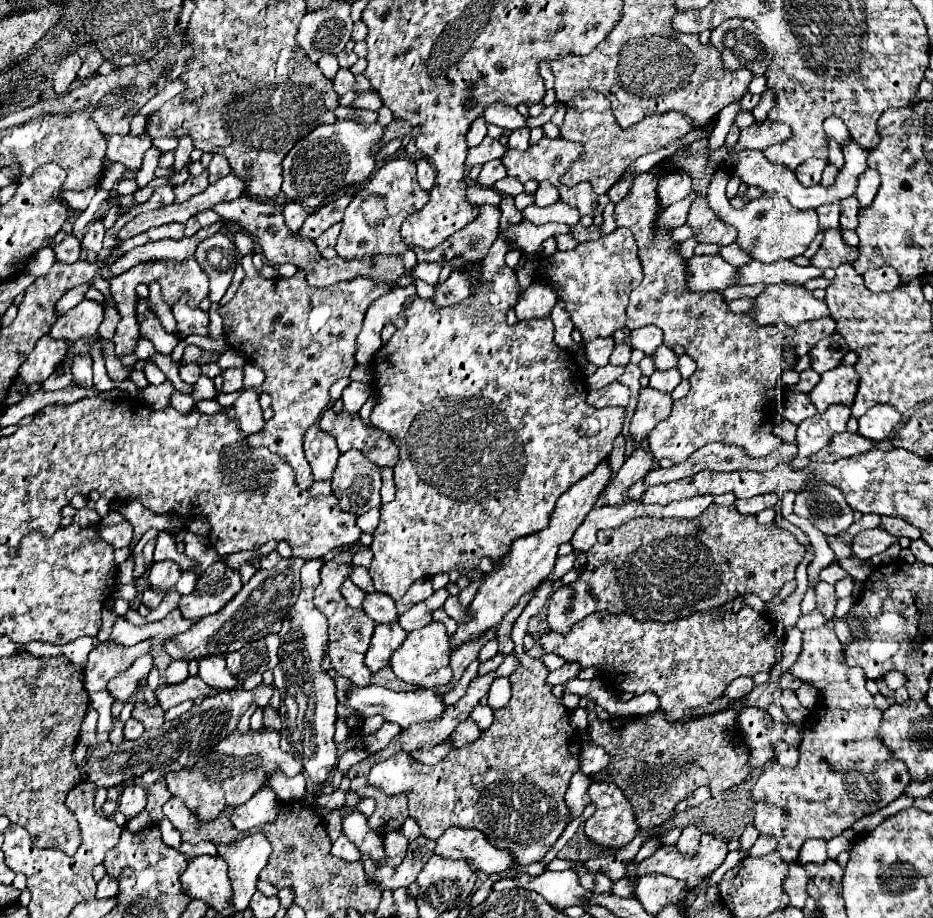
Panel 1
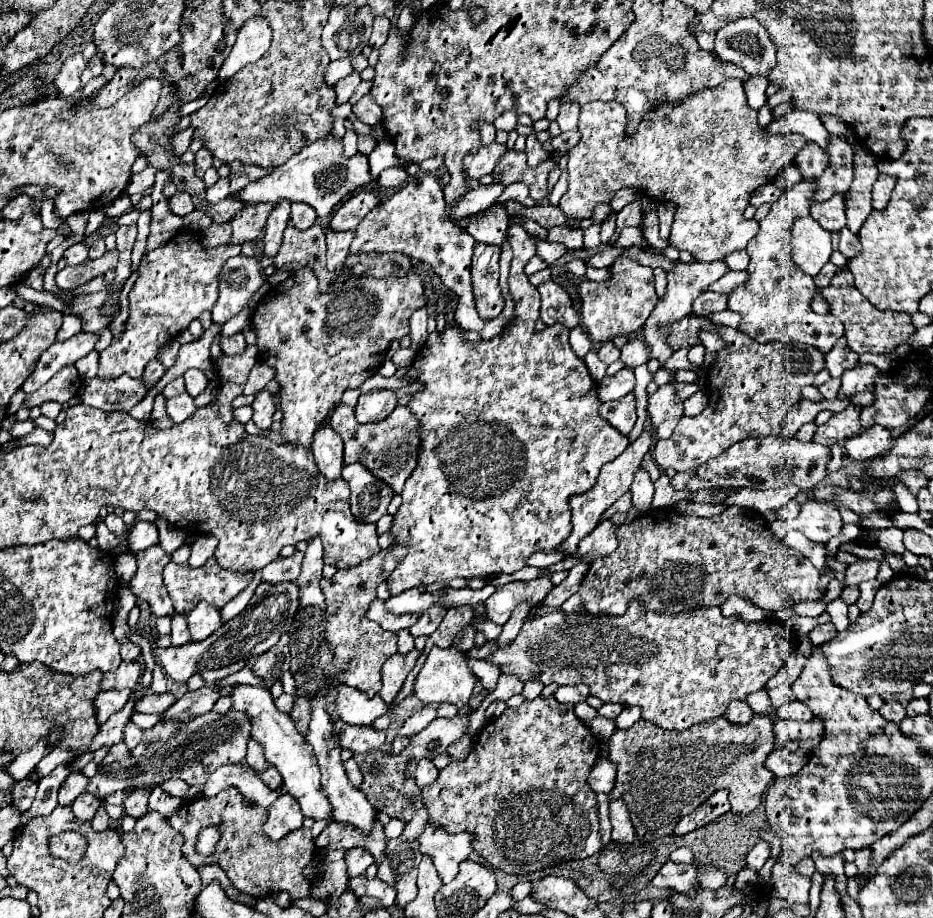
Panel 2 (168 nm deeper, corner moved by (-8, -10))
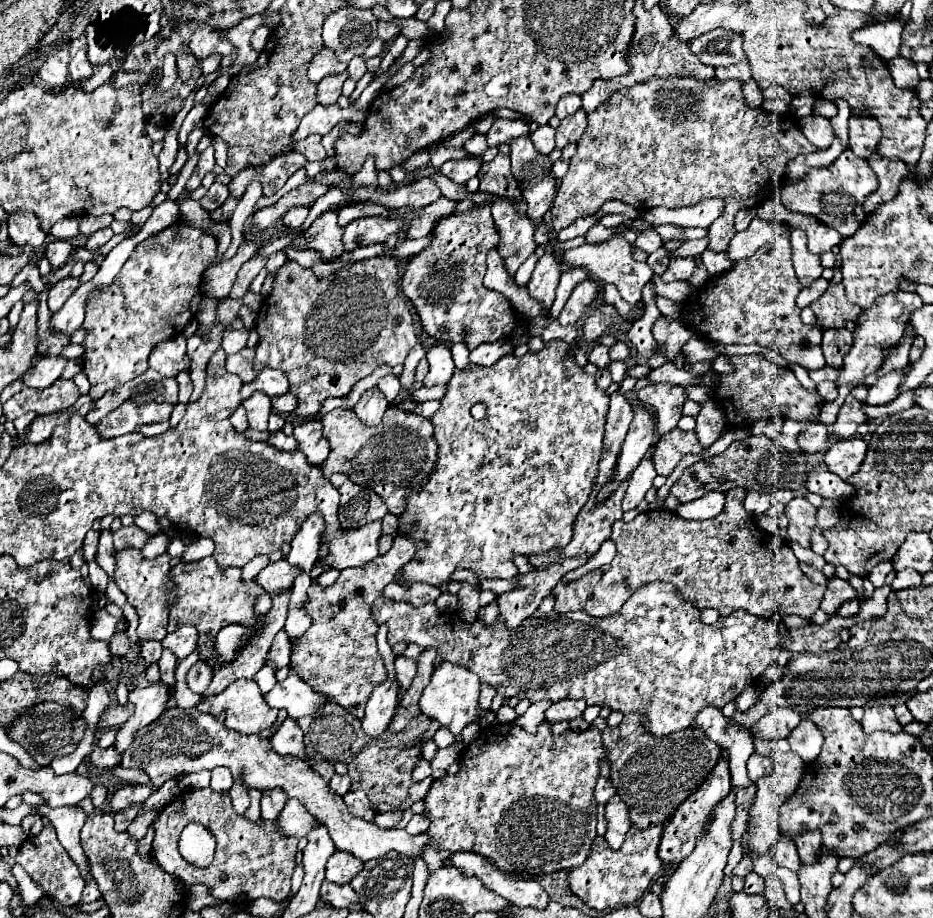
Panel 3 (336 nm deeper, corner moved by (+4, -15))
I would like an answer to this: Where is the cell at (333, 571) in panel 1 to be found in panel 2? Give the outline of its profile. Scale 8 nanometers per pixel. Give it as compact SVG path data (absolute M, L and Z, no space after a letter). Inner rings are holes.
M395 546L391 550L381 550L373 558L349 568L337 570L335 576L321 580L321 590L327 602L327 630L325 638L333 646L335 660L331 664L331 672L339 676L339 680L351 688L365 692L367 696L375 696L381 690L381 676L379 670L383 662L395 654L397 638L393 632L381 630L377 622L365 618L365 610L369 602L373 602L375 588L379 582L389 578L395 564L407 554L403 546Z

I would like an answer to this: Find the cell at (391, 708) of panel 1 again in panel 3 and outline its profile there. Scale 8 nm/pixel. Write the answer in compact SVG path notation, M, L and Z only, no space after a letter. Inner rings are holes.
M293 671L285 681L279 681L267 695L263 695L263 699L269 707L285 709L295 721L305 715L313 715L329 701L325 695L319 695L309 685L305 685L297 675L293 675Z

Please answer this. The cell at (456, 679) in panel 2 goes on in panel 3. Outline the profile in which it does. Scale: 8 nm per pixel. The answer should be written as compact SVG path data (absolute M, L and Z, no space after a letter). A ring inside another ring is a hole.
M443 663L441 667L435 667L431 681L419 699L419 707L427 717L437 719L443 727L447 727L453 735L459 737L463 727L479 719L479 713L481 713L479 691L481 691L481 681L475 673L471 673L469 669L465 671L465 667L459 667L453 663Z

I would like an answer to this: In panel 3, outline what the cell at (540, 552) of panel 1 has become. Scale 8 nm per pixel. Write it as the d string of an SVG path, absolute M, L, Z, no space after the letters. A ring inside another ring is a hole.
M635 407L633 413L635 413L635 417L631 421L631 429L627 433L627 439L621 447L615 477L609 485L603 487L603 491L599 493L599 501L607 499L609 493L619 487L619 483L639 465L639 461L645 457L647 449L655 441L655 419L653 419L653 415L645 407Z

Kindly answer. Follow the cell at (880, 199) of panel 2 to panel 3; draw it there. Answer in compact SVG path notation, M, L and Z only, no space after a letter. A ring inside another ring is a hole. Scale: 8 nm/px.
M875 153L869 159L869 167L879 177L879 189L873 195L869 195L869 199L865 201L865 211L871 215L877 209L877 205L891 201L897 195L899 183L909 177L909 167L901 163L901 159L889 159L879 153Z

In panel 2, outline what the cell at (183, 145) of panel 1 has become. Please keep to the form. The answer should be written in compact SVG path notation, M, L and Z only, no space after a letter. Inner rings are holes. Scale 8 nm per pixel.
M199 150L197 154L195 154L195 174L197 176L203 176L205 174L205 170L207 168L211 168L211 164L213 164L213 160L211 160L211 156L209 156L209 150Z

